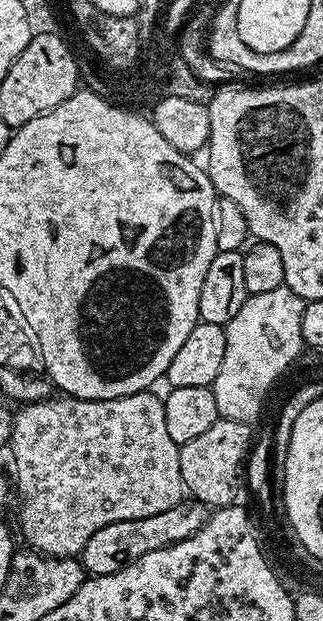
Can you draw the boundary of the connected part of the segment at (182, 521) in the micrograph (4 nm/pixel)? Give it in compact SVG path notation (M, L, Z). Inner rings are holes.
M182 501L171 505L171 509L163 509L163 513L153 514L152 517L135 517L131 521L111 521L111 525L103 525L103 529L99 529L99 533L95 533L87 541L83 552L84 566L89 569L97 567L93 569L99 575L119 573L119 569L127 569L127 565L135 565L135 561L139 561L139 557L147 557L147 553L155 553L155 549L167 549L179 541L185 541L187 537L191 537L199 529L203 529L210 514L210 508L206 507L204 503Z

